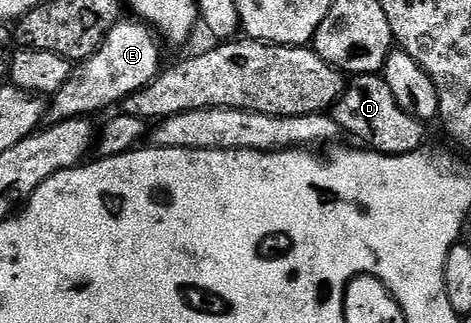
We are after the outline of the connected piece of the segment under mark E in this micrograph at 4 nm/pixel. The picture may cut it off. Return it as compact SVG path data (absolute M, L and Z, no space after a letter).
M119 20L108 32L100 48L96 48L92 56L88 56L71 69L68 84L64 84L64 88L60 88L60 92L56 92L49 99L48 118L51 123L73 118L90 118L100 113L101 110L108 109L109 106L117 107L128 96L132 96L132 92L140 92L140 88L144 88L163 69L162 50L158 47L159 35L147 23L141 20L133 21Z

